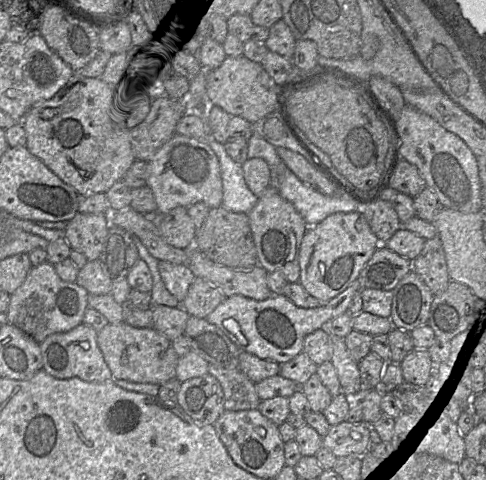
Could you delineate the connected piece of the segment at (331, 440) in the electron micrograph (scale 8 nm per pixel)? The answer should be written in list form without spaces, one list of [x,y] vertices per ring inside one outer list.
[[[347,420],[331,426],[323,437],[322,446],[329,449],[336,457],[348,455],[362,456],[371,447],[371,424],[351,423]]]

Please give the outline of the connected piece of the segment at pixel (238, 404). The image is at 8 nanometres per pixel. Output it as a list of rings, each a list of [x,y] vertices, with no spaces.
[[[209,365],[209,374],[214,376],[224,392],[224,408],[228,411],[258,409],[260,398],[256,386],[240,369],[224,369]]]

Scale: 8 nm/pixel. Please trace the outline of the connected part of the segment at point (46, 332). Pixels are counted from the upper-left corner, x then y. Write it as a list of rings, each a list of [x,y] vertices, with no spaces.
[[[54,264],[33,266],[20,287],[10,295],[6,312],[11,325],[19,328],[39,344],[48,336],[68,332],[81,323],[89,307],[89,293],[76,282],[66,282],[57,274]]]

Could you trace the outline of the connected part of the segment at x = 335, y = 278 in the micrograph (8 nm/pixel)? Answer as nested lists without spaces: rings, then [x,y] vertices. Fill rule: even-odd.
[[[361,211],[334,213],[320,223],[309,226],[299,251],[299,283],[321,303],[343,292],[356,279],[381,245]]]

